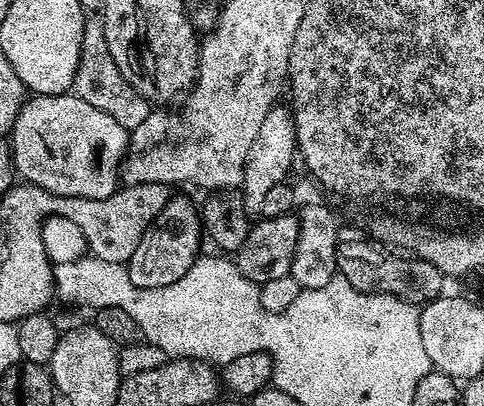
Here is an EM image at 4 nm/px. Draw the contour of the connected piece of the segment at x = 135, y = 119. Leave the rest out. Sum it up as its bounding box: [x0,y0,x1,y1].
[73,16,153,130]

